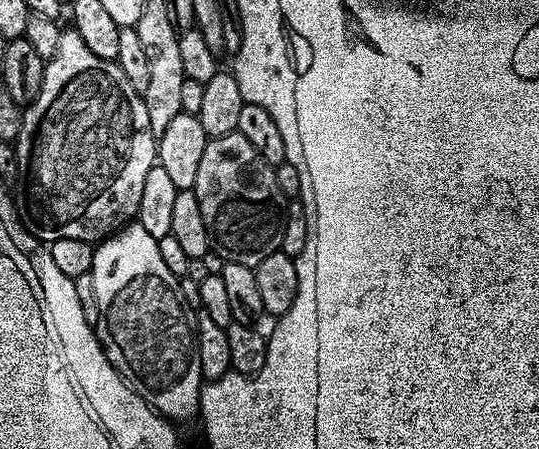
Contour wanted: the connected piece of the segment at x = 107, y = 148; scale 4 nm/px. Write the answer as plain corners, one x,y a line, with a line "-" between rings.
73,29
63,30
56,53
46,60
40,93
23,110
16,150
18,218
37,239
47,244
60,237
76,237
76,241
97,244
121,231
137,216
148,169
156,166
156,136
148,125
145,98
132,89
118,62
96,57

